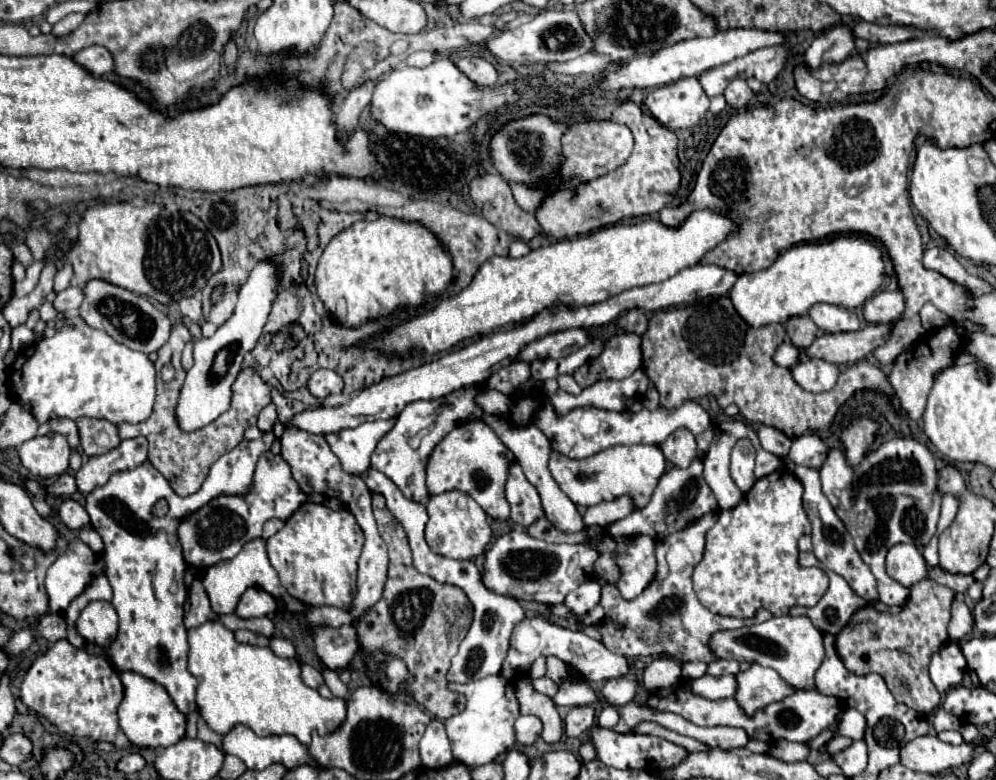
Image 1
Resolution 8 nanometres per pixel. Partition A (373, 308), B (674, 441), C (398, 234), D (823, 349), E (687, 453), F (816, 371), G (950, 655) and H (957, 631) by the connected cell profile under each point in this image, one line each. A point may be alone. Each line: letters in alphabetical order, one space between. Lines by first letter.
A C
B E
D
F
G
H

